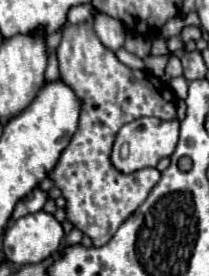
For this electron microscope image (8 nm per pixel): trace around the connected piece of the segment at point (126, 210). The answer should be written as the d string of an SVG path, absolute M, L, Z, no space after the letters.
M93 21L67 27L57 47L57 57L63 81L75 89L83 107L77 133L69 147L61 153L51 177L67 199L67 219L85 235L89 235L95 247L99 247L111 241L119 225L123 225L123 221L135 213L161 177L156 168L123 175L111 165L109 153L117 129L121 129L125 123L131 123L135 117L145 115L173 121L175 95L159 77L143 69L131 69L123 65L117 55L99 41L93 31Z

